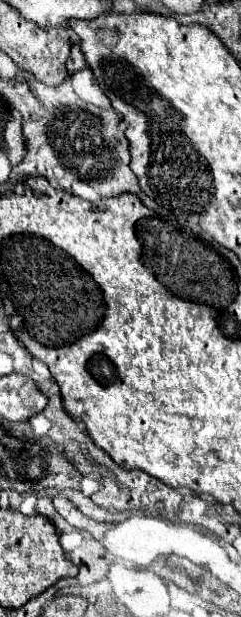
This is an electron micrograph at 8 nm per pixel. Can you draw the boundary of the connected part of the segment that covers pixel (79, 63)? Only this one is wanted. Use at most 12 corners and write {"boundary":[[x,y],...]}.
{"boundary":[[79,47],[71,49],[67,71],[85,67],[85,57]]}

